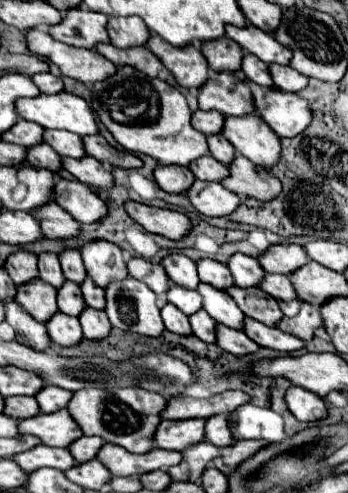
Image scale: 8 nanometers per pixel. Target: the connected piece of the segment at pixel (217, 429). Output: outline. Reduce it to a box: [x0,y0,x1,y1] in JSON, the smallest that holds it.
[205,415,233,447]

